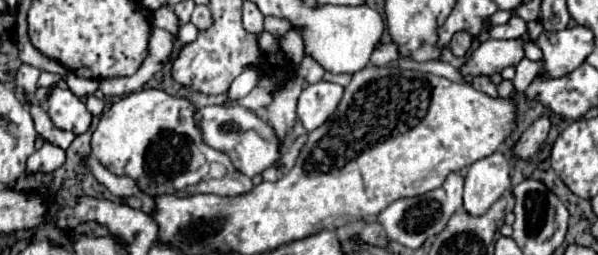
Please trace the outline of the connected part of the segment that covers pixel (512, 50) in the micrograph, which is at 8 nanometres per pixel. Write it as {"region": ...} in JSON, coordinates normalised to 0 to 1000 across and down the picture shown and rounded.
{"region":[[[814,153],[808,161],[764,278],[771,294],[824,294],[851,255],[865,255],[878,224],[871,153]]]}

